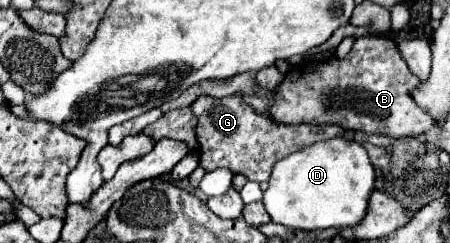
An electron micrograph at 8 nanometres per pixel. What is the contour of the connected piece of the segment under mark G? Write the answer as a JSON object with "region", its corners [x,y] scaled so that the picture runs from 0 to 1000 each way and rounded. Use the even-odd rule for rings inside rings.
{"region":[[[444,391],[427,424],[427,465],[440,481],[436,572],[440,572],[440,663],[458,704],[502,687],[516,712],[547,720],[556,745],[596,745],[604,687],[627,646],[693,597],[702,580],[756,564],[764,547],[751,514],[627,514],[600,481],[573,481],[569,457],[529,391],[480,407]]]}

